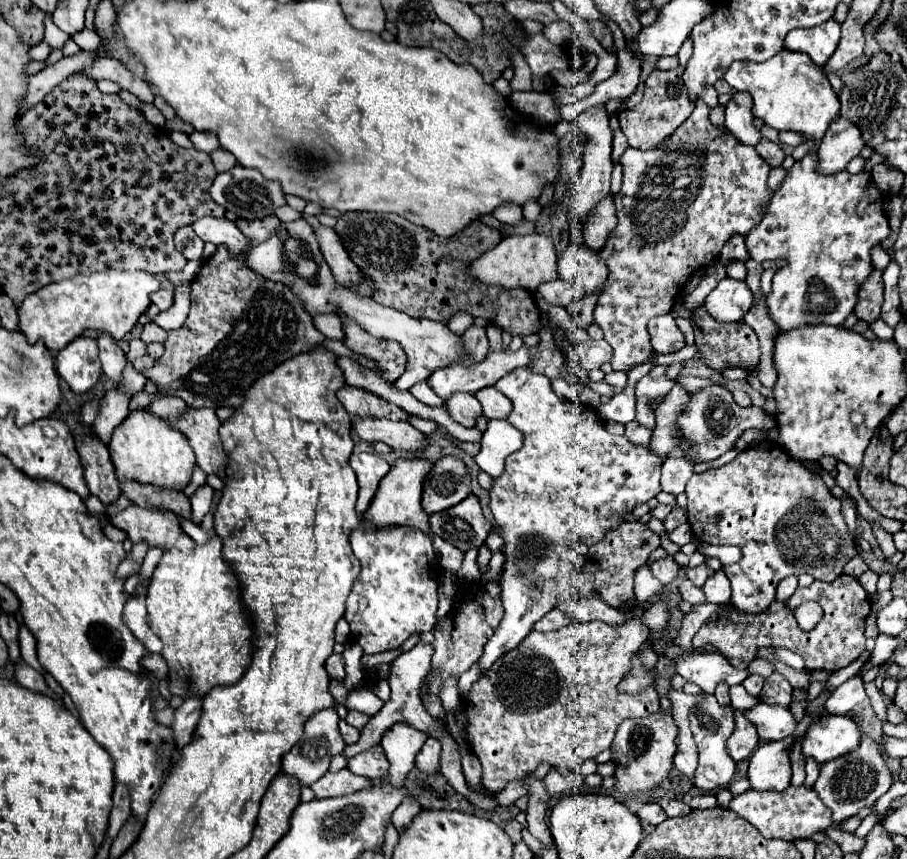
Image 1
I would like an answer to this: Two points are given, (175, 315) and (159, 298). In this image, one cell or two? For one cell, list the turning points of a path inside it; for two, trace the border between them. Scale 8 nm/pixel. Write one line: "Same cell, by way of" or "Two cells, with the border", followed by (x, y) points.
Two cells, with the border (161, 311), (166, 311), (169, 307), (171, 307), (171, 305), (173, 305), (174, 291)

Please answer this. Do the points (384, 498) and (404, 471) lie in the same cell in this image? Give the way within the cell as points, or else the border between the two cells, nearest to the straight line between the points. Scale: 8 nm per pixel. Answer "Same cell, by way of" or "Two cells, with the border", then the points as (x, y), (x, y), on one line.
Same cell, by way of (391, 485)

